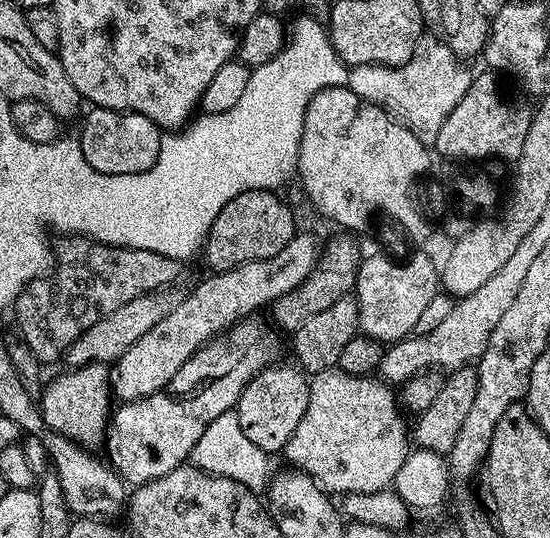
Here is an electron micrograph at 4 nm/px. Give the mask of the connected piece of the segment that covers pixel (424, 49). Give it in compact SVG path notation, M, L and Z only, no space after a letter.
M425 32L419 38L413 56L409 56L409 60L405 60L405 64L400 66L374 66L373 64L352 66L347 72L347 86L353 92L357 92L357 96L361 96L361 100L381 108L395 122L400 122L405 128L409 128L409 132L413 132L413 136L417 136L417 140L421 140L424 146L431 148L434 147L437 140L437 132L441 132L441 124L445 124L445 120L449 120L449 112L453 112L453 108L457 108L457 104L461 104L461 96L465 96L465 92L469 92L473 74L463 66L466 65L455 55L453 48L449 48L449 44L445 44L434 34Z

